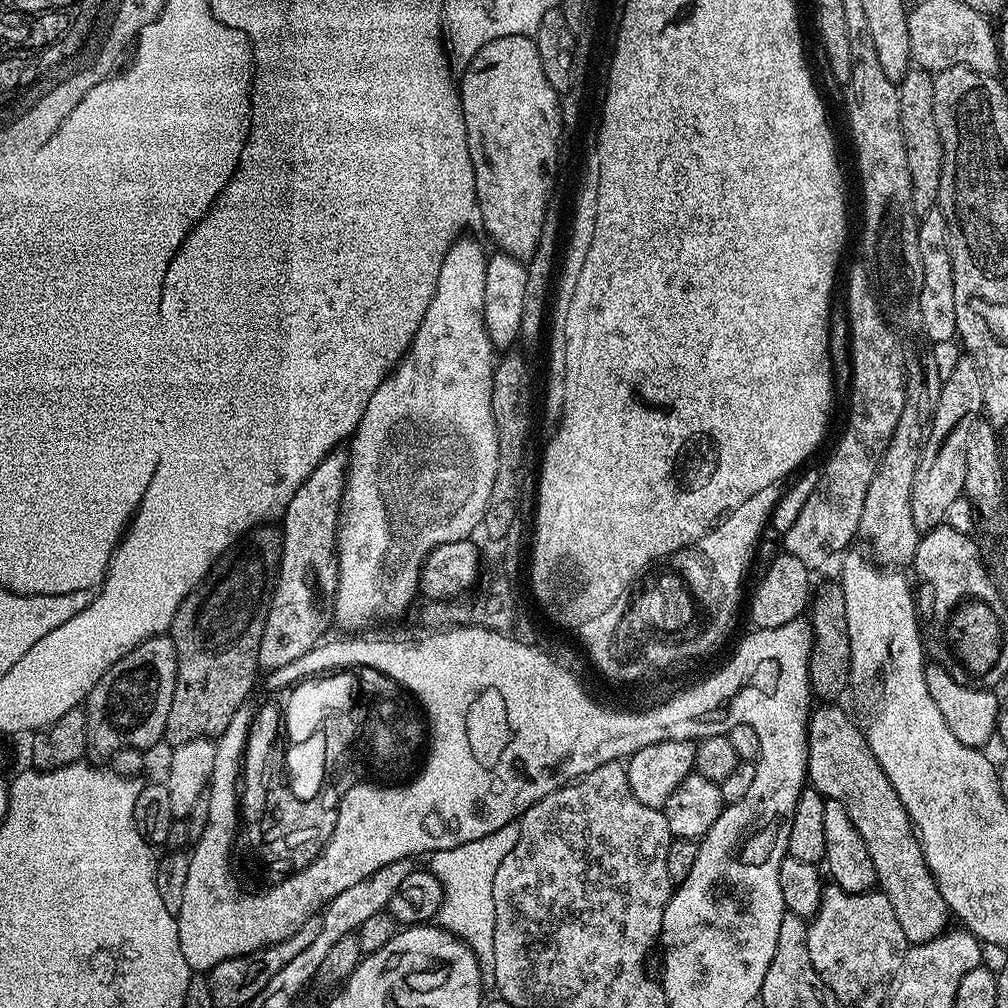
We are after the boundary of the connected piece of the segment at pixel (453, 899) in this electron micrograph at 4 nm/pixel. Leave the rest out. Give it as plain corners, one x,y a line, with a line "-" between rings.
519,823
507,824
502,826
502,830
494,830
494,834
486,834
486,838
474,838
474,842
466,842
462,846
454,846
450,850
438,850
431,853
430,870
438,878
438,882
442,882
442,890
444,891
444,897
442,898
442,904
436,912
435,923
439,927
444,928
450,934
454,934
457,940
466,942
470,946
470,950
476,956
476,960
480,963
481,969
491,969
494,962
494,874
498,874
498,866
502,866
502,858
506,858
506,854
510,854
510,850
514,850
514,842
518,842
518,830
520,829

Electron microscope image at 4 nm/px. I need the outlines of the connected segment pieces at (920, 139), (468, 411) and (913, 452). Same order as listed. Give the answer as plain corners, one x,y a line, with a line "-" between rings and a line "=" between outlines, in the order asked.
909,70
898,82
900,90
900,125
906,146
907,169
911,178
911,202
917,217
937,207
941,190
942,138
938,134
938,122
934,118
933,73
923,70
=
444,260
448,263
446,268
438,270
438,286
434,290
434,298
430,298
430,306
426,306
426,314
422,314
422,322
418,326
418,330
412,339
412,347
405,352
399,364
395,365
384,376
378,390
374,390
374,394
363,405
362,411
359,413
356,421
356,431
350,437
350,451
348,452
348,474
342,499
340,502
340,523
336,530
336,543
334,551
336,553
336,599
334,601
334,620
341,624
344,628
360,628
363,624
368,624
371,620
392,620
395,616
400,616
412,604
412,599
418,596
418,589
420,586
420,566
423,564
425,558
433,552
438,546
442,546
446,542
458,542
459,540
467,540
473,534
472,531
481,527
484,511
486,510
486,502
490,498
490,490
494,490
494,474
498,470
498,434
494,426
494,414
492,413
492,369
494,367
494,349
490,338
486,334
486,326
484,325
484,315
482,314
482,293
486,290
486,266
485,260
=
908,422
898,425
870,482
870,490
866,492
860,532
872,539
871,551
875,559
884,566
908,566
916,557
922,533
914,526
914,513
910,510
910,490
914,490
914,470
918,470
925,435
923,427
915,428

